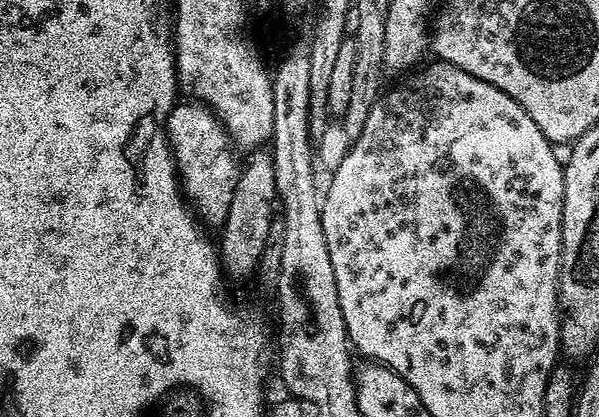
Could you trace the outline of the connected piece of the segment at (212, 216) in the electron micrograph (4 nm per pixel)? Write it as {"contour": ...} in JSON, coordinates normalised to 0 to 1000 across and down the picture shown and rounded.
{"contour":[[[331,245],[294,247],[279,278],[277,312],[292,381],[292,410],[299,417],[299,448],[314,492],[347,549],[369,549],[387,492],[389,456],[396,456],[402,400],[384,321],[357,269]]]}

